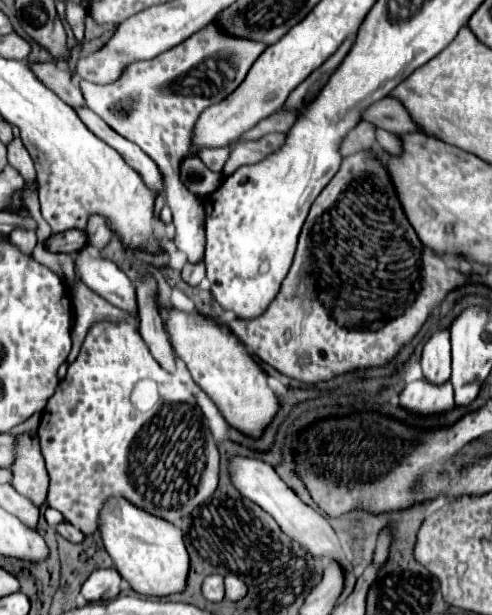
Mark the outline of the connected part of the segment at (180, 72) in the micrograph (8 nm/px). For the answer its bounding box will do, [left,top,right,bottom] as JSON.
[80,22,268,264]

